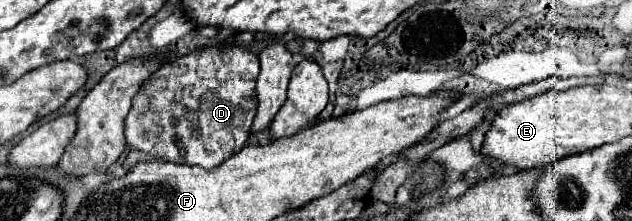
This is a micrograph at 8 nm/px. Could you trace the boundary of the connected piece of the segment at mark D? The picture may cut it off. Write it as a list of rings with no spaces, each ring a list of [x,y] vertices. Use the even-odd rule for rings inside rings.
[[[231,44],[225,48],[207,46],[197,48],[185,56],[167,62],[153,72],[133,98],[129,116],[125,118],[125,136],[131,148],[143,150],[159,160],[175,164],[197,164],[201,168],[215,168],[235,152],[239,152],[249,136],[255,118],[255,80],[259,76],[259,58],[251,50]]]

